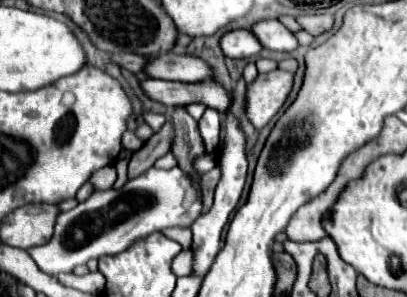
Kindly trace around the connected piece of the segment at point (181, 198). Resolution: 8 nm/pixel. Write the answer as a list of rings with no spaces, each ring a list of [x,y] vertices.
[[[180,167],[148,169],[136,179],[130,179],[122,189],[94,191],[84,203],[60,213],[54,235],[42,247],[28,249],[36,265],[48,273],[70,273],[76,265],[102,255],[116,255],[130,247],[134,241],[162,231],[164,227],[190,227],[202,213],[200,183],[184,173]]]

